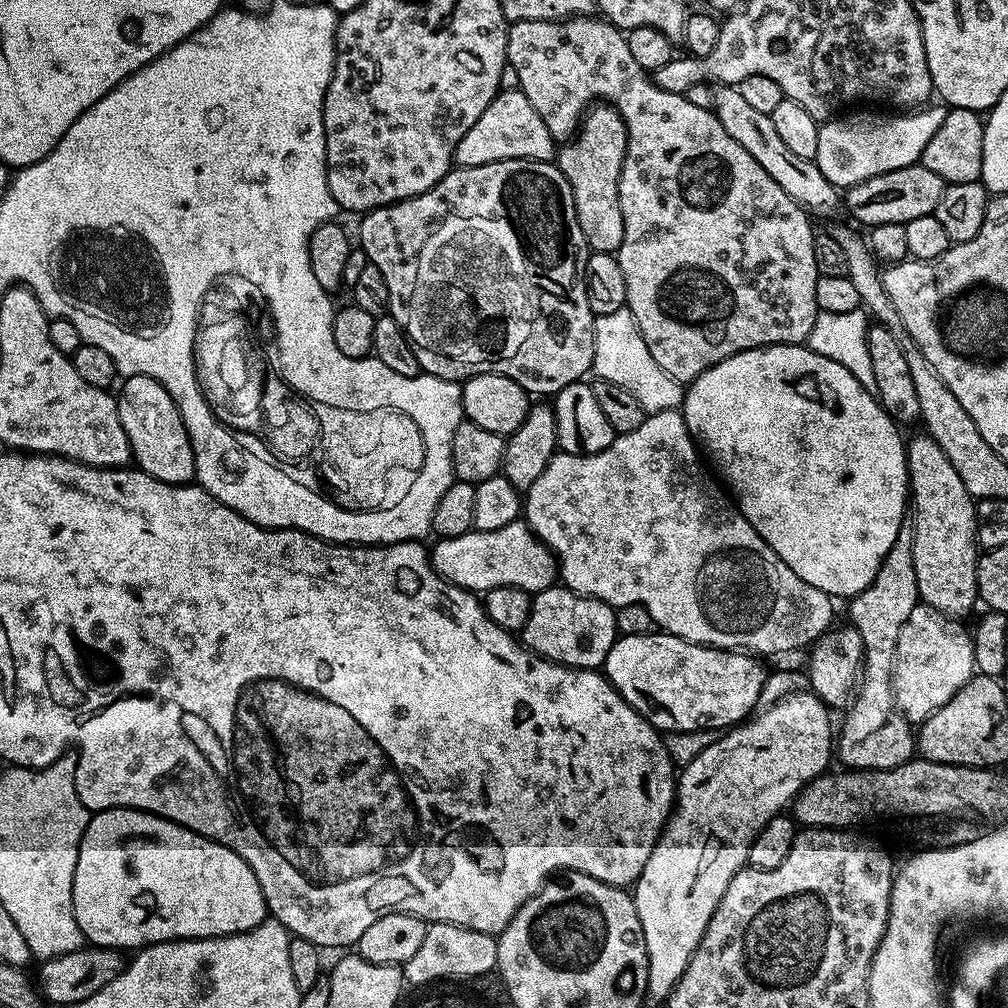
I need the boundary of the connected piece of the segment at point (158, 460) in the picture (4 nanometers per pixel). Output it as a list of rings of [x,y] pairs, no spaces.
[[[129,376],[119,385],[118,418],[132,447],[132,460],[140,471],[166,484],[193,483],[196,474],[194,450],[180,408],[154,378]]]

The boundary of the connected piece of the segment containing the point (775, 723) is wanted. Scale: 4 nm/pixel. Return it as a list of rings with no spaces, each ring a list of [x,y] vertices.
[[[792,692],[770,705],[761,716],[753,715],[725,731],[698,758],[683,765],[684,773],[679,773],[674,793],[674,807],[634,885],[638,922],[642,924],[648,955],[647,995],[651,999],[653,996],[664,1002],[672,995],[698,942],[702,942],[702,934],[706,934],[706,926],[710,926],[710,918],[714,918],[714,910],[718,910],[718,902],[722,902],[722,894],[726,894],[726,886],[748,864],[750,846],[766,822],[781,815],[809,780],[829,771],[828,763],[834,760],[834,724],[832,728],[828,715],[828,705],[815,692]]]

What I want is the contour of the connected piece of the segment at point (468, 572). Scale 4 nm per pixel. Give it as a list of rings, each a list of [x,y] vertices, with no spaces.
[[[516,519],[502,530],[478,531],[473,529],[454,539],[439,539],[432,552],[432,564],[441,579],[449,584],[483,594],[490,589],[512,586],[535,594],[555,585],[558,561],[552,550],[541,543],[525,521]]]

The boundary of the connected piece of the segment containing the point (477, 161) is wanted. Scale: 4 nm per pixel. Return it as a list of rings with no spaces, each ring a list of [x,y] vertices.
[[[499,91],[496,97],[486,106],[482,118],[466,130],[462,142],[458,142],[455,163],[462,168],[482,166],[499,160],[547,160],[551,161],[557,155],[558,144],[552,139],[546,122],[530,106],[526,94],[522,91]]]

